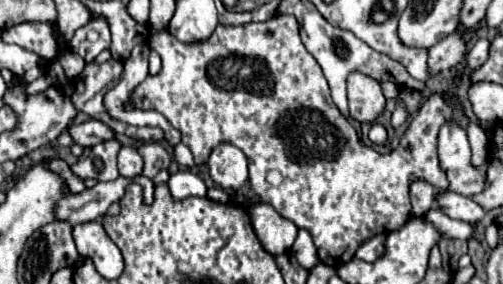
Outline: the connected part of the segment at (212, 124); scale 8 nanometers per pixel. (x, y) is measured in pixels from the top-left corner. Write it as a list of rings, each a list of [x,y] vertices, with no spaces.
[[[275,16],[267,22],[245,26],[219,24],[209,40],[197,44],[179,42],[167,30],[161,30],[151,34],[149,44],[161,56],[163,68],[157,76],[147,76],[133,90],[133,104],[161,112],[181,132],[181,142],[189,146],[197,166],[205,164],[211,150],[223,142],[243,150],[249,162],[249,184],[259,202],[271,204],[297,228],[305,228],[313,238],[319,260],[327,266],[337,268],[335,264],[349,262],[363,242],[375,234],[393,232],[411,218],[409,182],[413,178],[425,178],[435,188],[445,190],[445,174],[441,174],[437,162],[437,130],[445,118],[457,118],[461,126],[467,126],[457,100],[431,96],[413,114],[397,150],[391,154],[375,152],[361,144],[347,120],[337,120],[343,114],[333,106],[321,66],[305,50],[295,18]]]

